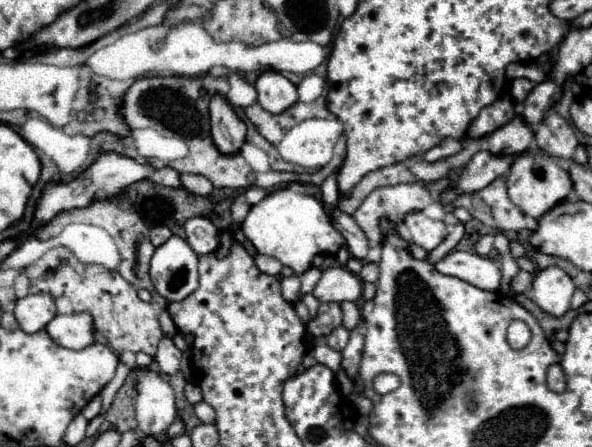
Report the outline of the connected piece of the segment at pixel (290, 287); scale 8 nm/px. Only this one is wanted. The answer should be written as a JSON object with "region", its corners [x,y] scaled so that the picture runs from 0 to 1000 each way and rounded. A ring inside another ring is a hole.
{"region":[[[492,615],[492,620],[481,620],[475,629],[475,647],[478,647],[478,664],[492,678],[502,678],[508,673],[505,664],[505,620],[502,615]]]}

